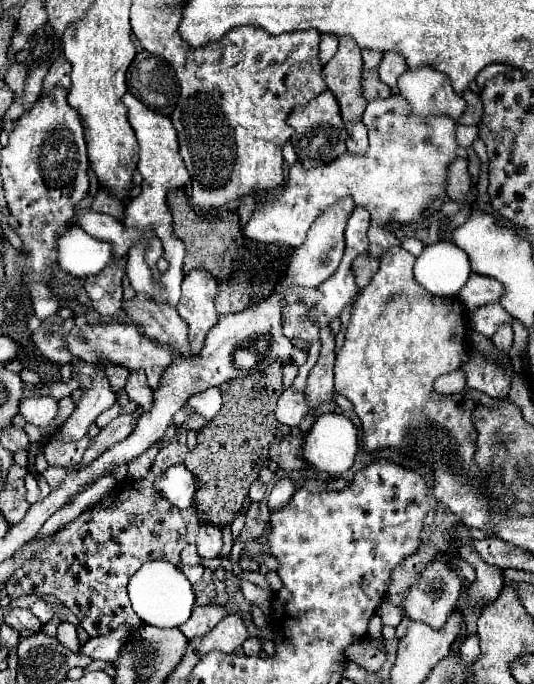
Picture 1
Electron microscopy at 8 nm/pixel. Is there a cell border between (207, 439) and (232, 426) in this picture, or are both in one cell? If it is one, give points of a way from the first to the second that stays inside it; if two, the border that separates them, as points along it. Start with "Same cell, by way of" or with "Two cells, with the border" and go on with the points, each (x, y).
Same cell, by way of (218, 431)

